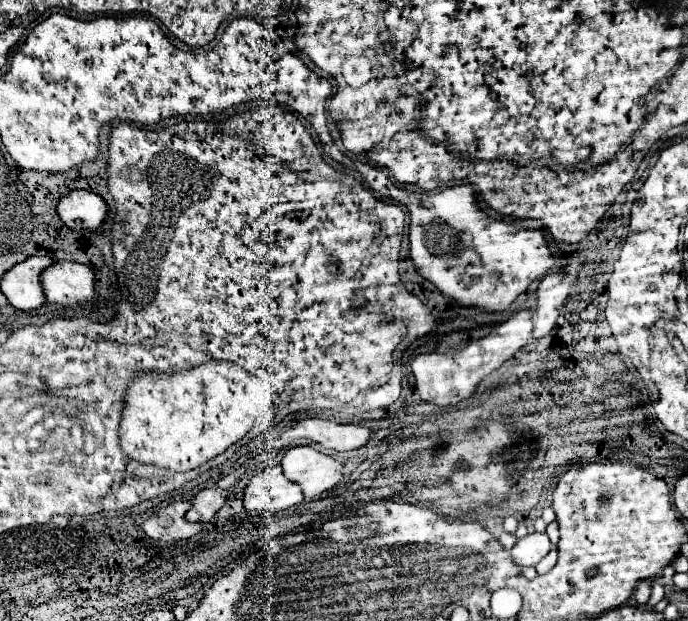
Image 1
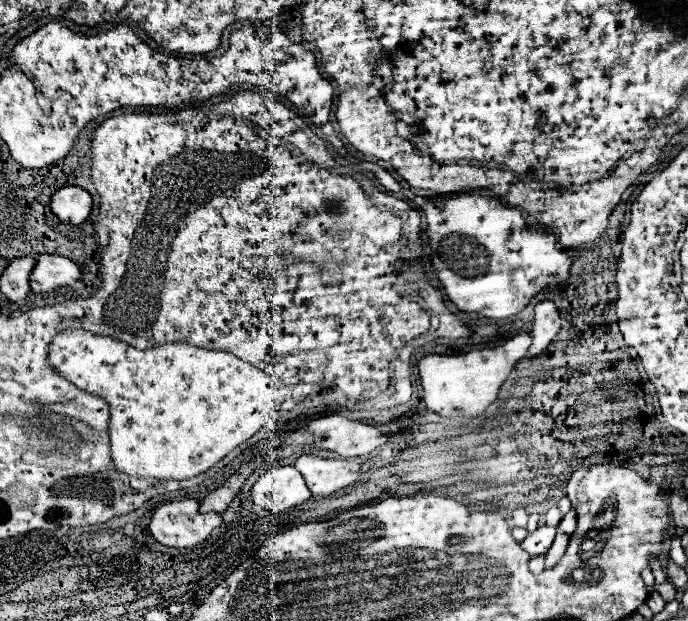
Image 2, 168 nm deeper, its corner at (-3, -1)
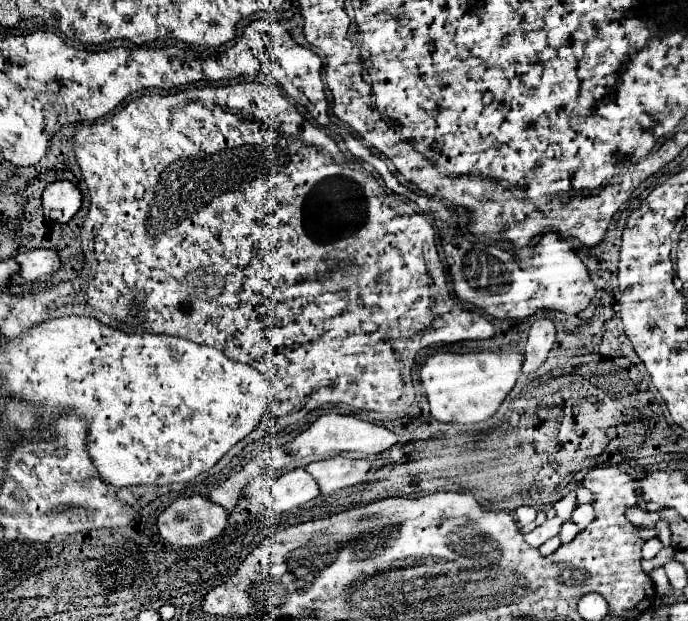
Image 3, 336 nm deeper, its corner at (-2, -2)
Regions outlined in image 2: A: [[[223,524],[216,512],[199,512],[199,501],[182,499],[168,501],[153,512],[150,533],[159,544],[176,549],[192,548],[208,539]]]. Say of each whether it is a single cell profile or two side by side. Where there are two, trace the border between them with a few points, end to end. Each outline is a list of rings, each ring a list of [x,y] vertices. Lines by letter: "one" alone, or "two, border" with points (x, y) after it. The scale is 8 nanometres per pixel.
A: one

